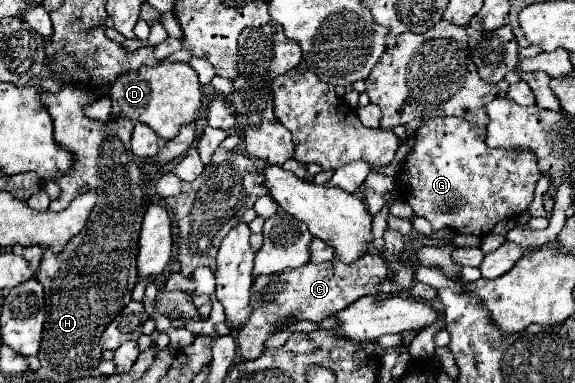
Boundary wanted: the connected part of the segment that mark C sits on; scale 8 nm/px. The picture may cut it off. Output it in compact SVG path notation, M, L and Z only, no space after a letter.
M365 253L355 263L341 263L339 259L315 265L307 263L295 271L285 271L279 275L263 275L257 277L251 287L251 319L249 323L237 333L237 343L241 349L241 355L245 359L257 359L263 353L263 343L269 335L275 331L275 323L297 317L307 319L313 323L323 321L331 313L337 313L345 309L347 305L355 303L355 299L369 295L373 291L379 291L381 281L387 279L387 263L379 253Z

